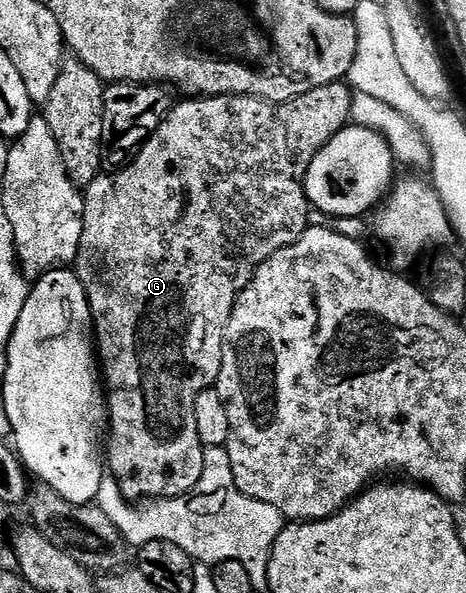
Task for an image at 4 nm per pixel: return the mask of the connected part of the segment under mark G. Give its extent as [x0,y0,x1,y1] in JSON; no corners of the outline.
[75,81,352,503]

